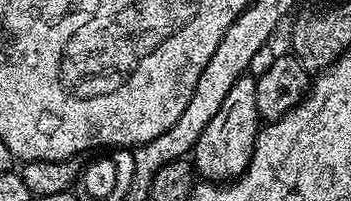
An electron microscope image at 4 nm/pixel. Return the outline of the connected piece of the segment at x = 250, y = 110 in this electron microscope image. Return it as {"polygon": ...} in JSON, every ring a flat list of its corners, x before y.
{"polygon":[[243,76,229,89,228,96,220,110,208,121,208,126,200,132,192,151,195,171,203,179,225,184,238,178,252,160,254,145,258,139,260,119,256,108,256,81,253,77]]}

